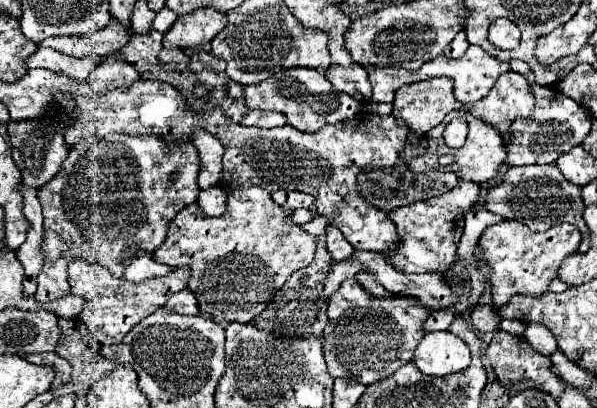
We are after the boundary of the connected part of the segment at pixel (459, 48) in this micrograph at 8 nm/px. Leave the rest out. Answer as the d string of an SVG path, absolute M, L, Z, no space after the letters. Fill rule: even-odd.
M458 32L456 38L446 46L444 56L448 56L448 58L460 58L460 56L466 52L468 46L470 46L470 44L468 44L468 40L466 40L466 34Z

